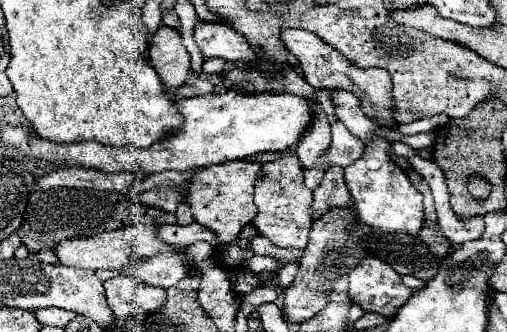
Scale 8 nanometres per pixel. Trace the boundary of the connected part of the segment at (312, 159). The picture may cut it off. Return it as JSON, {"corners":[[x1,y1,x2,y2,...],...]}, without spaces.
{"corners":[[310,125,296,145,296,153,302,165,316,165,318,159,328,153,330,141,330,125]]}

